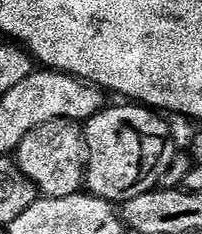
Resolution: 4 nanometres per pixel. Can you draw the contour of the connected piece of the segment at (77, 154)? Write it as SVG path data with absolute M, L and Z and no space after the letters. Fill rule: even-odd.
M53 121L36 127L16 150L18 166L47 197L63 197L81 193L86 180L86 135L77 121Z

